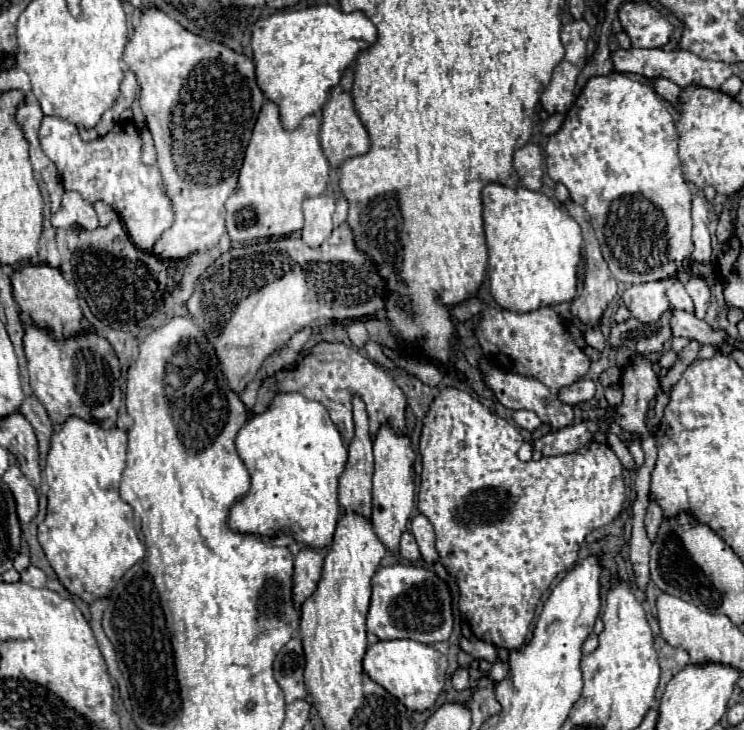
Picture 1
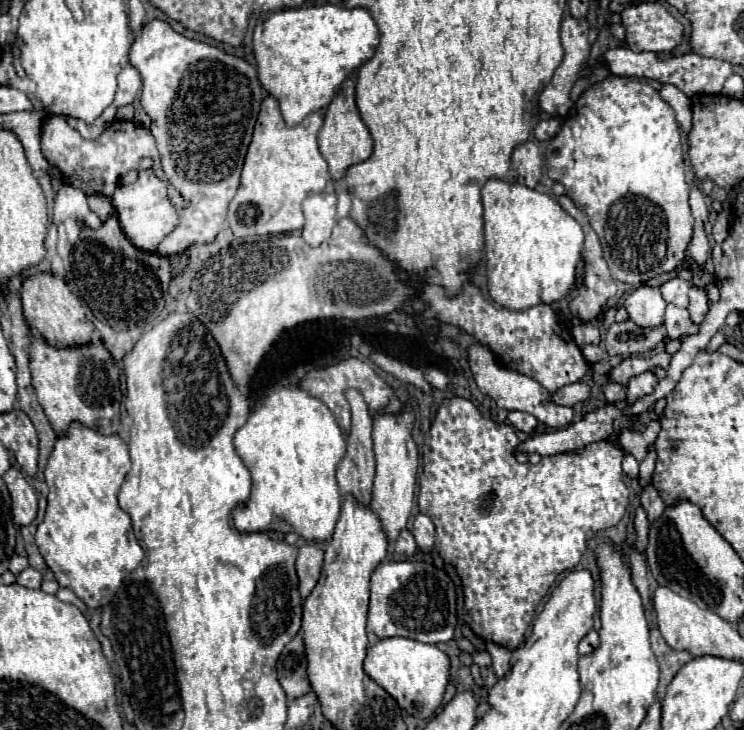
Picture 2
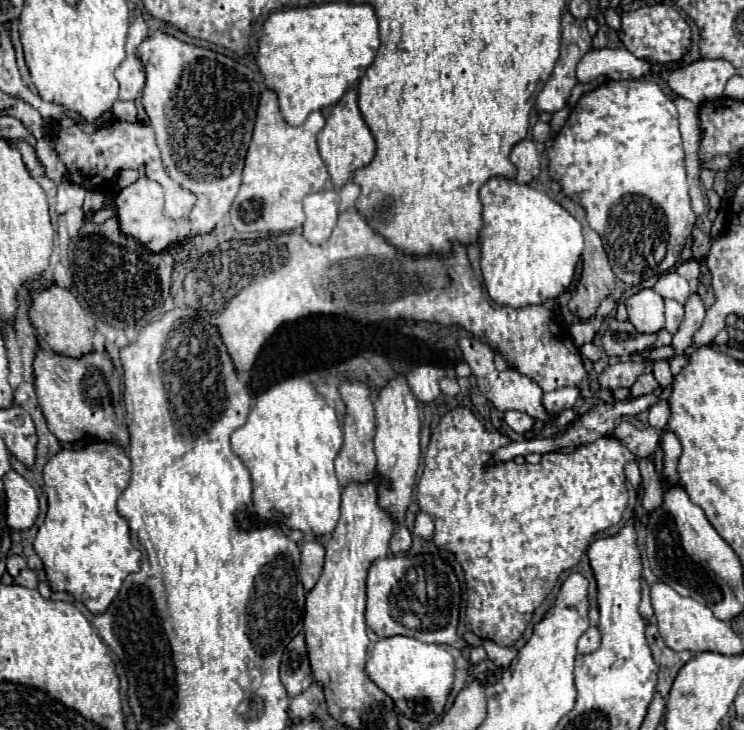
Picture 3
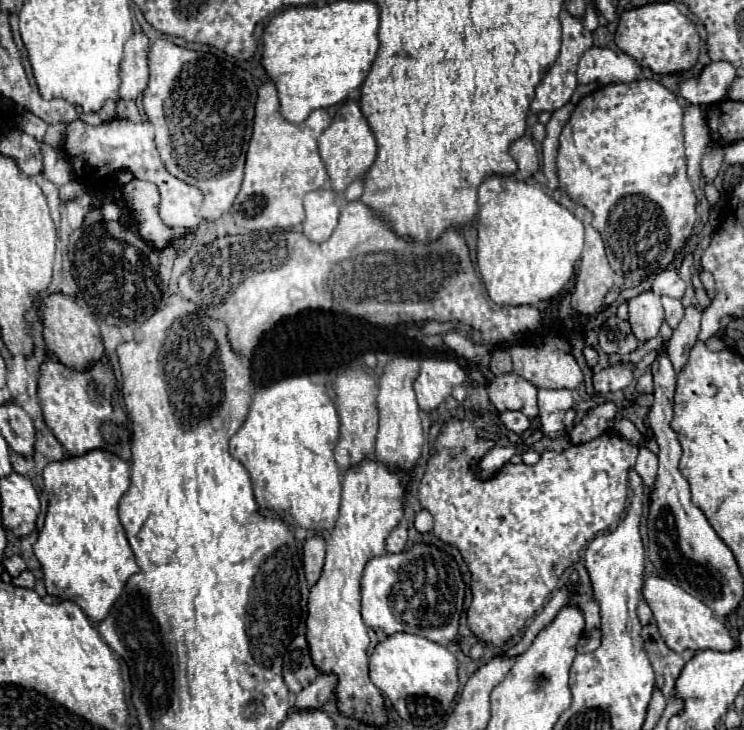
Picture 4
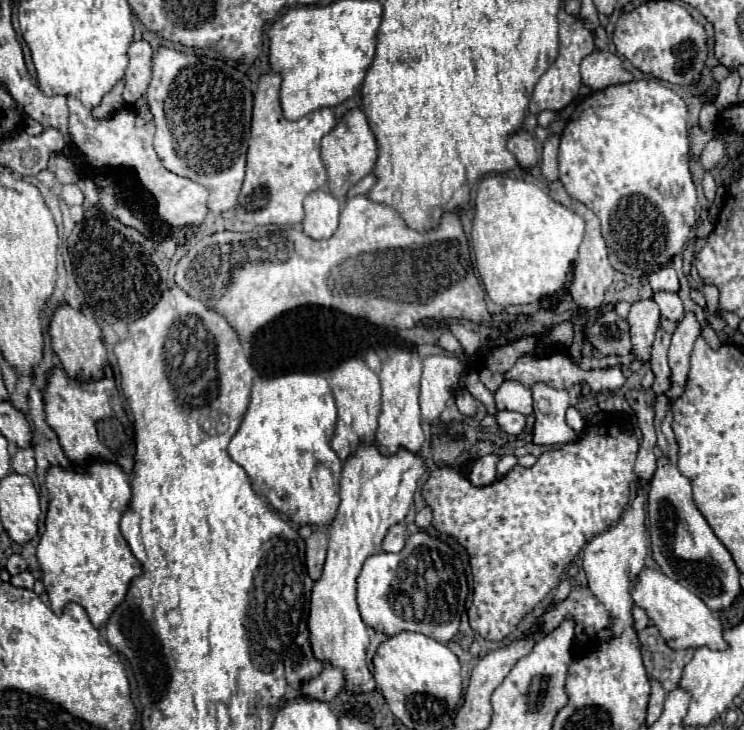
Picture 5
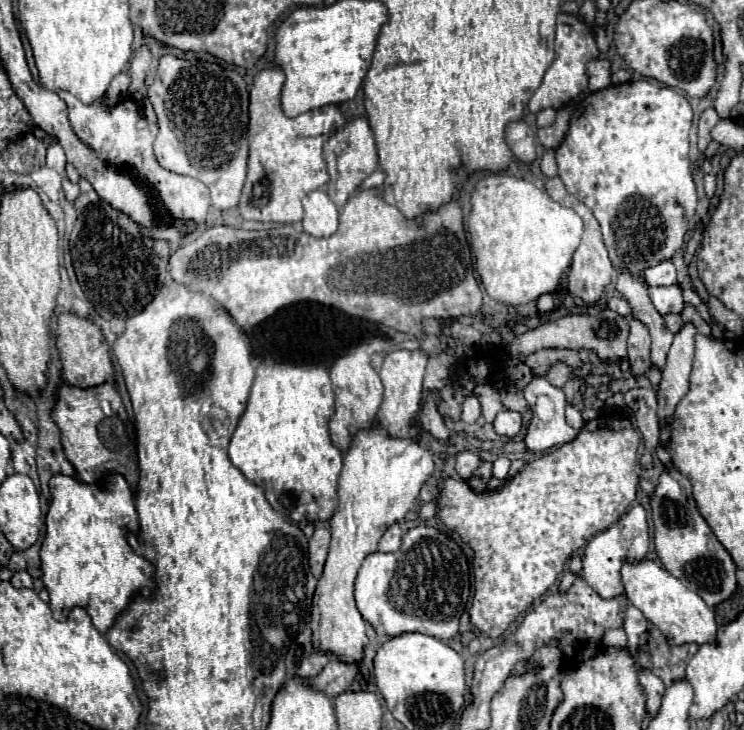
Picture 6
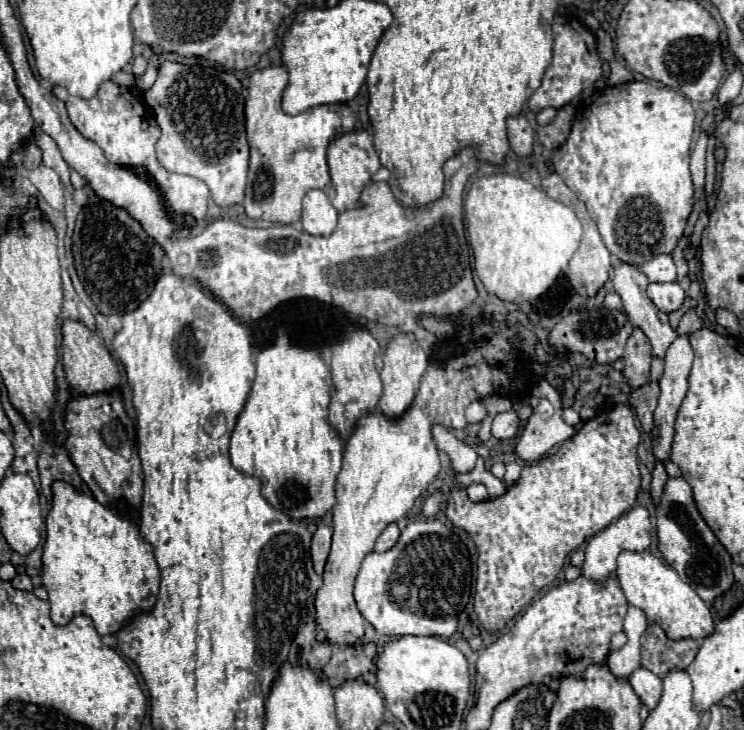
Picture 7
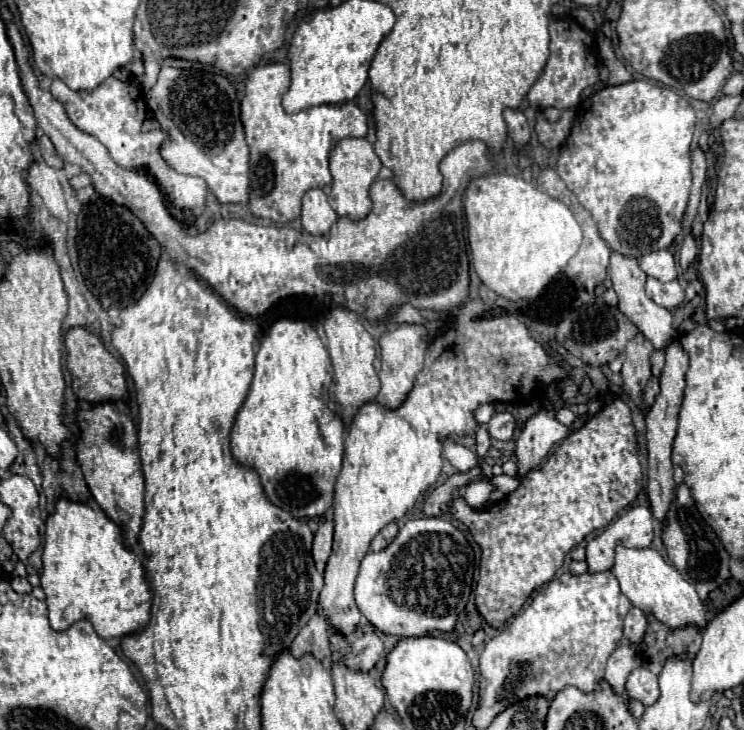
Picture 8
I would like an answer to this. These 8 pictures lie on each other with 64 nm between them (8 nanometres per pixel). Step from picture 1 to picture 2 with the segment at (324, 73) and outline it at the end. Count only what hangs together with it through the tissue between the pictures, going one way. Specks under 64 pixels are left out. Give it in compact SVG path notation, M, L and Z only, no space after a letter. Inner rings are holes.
M312 6L278 10L254 30L254 58L260 84L280 102L288 126L300 124L308 114L326 108L340 86L366 64L380 42L374 18L366 8Z

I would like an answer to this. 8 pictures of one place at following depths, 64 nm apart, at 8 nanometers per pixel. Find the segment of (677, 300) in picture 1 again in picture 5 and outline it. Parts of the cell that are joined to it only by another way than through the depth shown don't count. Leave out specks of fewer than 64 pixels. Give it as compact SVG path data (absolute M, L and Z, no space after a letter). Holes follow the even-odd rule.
M666 264L658 270L654 270L652 274L648 274L648 282L650 282L652 290L674 290L674 292L678 292L678 288L680 288L678 276L676 276L672 264Z

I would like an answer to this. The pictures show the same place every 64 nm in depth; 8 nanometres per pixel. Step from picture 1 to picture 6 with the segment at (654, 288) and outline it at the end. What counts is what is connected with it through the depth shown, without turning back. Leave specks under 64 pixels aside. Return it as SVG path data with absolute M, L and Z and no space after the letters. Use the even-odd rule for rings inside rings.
M630 316L630 336L628 336L628 362L630 362L630 374L642 376L648 374L652 362L650 362L650 334L642 322Z

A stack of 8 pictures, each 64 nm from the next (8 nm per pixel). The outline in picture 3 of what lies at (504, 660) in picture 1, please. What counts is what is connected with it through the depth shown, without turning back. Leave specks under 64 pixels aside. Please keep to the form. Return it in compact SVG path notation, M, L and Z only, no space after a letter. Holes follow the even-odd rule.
M486 640L482 646L484 646L484 650L488 652L488 658L490 658L498 668L504 668L504 670L510 666L510 662L512 662L512 660L516 658L516 654L518 654L516 646L504 648L504 646L498 646L498 644L490 642L490 640Z

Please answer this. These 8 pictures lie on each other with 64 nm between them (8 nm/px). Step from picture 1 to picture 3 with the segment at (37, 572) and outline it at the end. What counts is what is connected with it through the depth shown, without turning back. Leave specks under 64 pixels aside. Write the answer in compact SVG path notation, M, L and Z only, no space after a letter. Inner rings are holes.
M26 568L26 570L22 570L22 572L14 578L14 584L24 586L24 588L36 588L38 578L36 578L36 574L34 574L30 568Z

